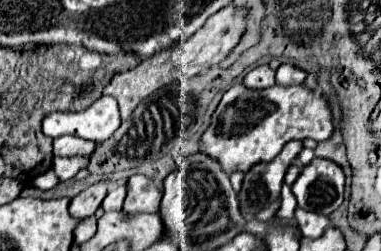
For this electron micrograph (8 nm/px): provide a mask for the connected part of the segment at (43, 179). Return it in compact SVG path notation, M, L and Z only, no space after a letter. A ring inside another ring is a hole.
M48 170L45 173L39 174L32 180L31 184L41 190L49 190L55 187L59 182L58 177L53 170Z

